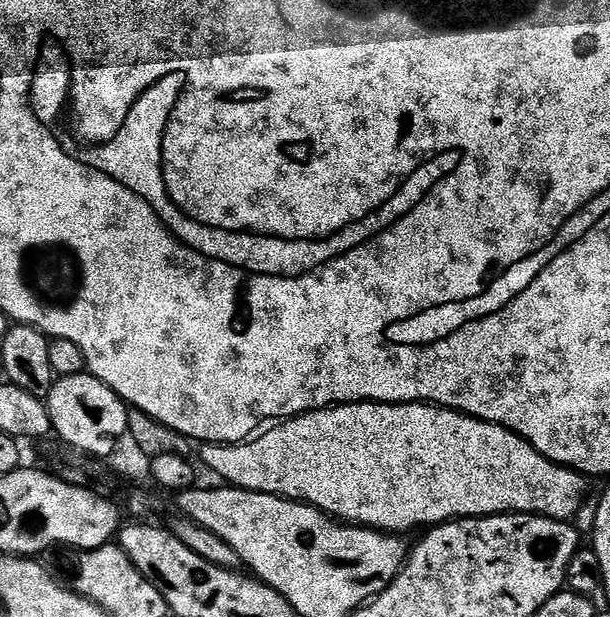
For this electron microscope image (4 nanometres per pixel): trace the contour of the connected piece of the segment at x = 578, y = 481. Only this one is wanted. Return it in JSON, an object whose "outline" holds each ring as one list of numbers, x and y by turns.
{"outline":[[354,401,344,405,331,405,327,409,316,409,313,413,303,413,299,417,291,417,282,420,280,423,274,424,272,427,258,432,252,439,239,441,235,445,202,444,199,449,199,457,200,453,202,463,205,464,215,476,222,477,222,479,225,480,222,482,228,483,230,486,239,489,246,489,247,491,255,491,256,493,266,493,267,495,275,495,276,497,285,497,289,501,301,501,305,505,315,506,316,509,321,510,323,513,328,513,330,517,336,517,337,520,342,523,356,523,358,525,365,526,367,529,380,529,382,533,392,533,394,535,408,534,408,529,417,529,420,525,425,525,424,527,432,527,434,525,444,525,447,521,455,521,463,517,494,517,496,513,538,513,540,517,550,517,551,519,572,522,574,520,573,516,580,511,581,504,585,501,585,484,587,484,586,478,582,476,582,474,577,473,573,469,565,469,561,465,554,463,554,461,549,461,542,453,535,451,535,447,530,441,524,441,519,434,512,433,507,427,496,425,490,421,481,421,477,417,469,417,465,413,458,413,455,409,446,409,440,405,430,405,428,403,406,403,404,405,394,405,392,403,378,403,376,401]]}

